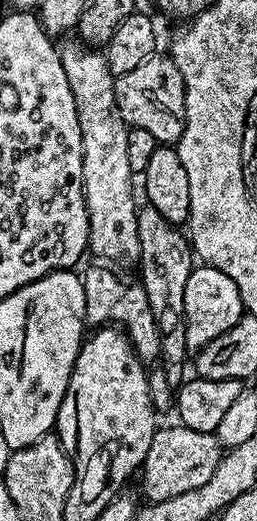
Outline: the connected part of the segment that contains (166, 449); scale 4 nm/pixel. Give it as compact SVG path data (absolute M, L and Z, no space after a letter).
M174 424L156 429L153 444L149 444L149 452L141 467L143 474L143 490L147 493L148 503L164 502L173 496L181 496L181 492L193 492L193 488L201 488L201 484L209 481L209 476L217 472L217 464L224 456L224 447L214 434L197 432L182 424Z

